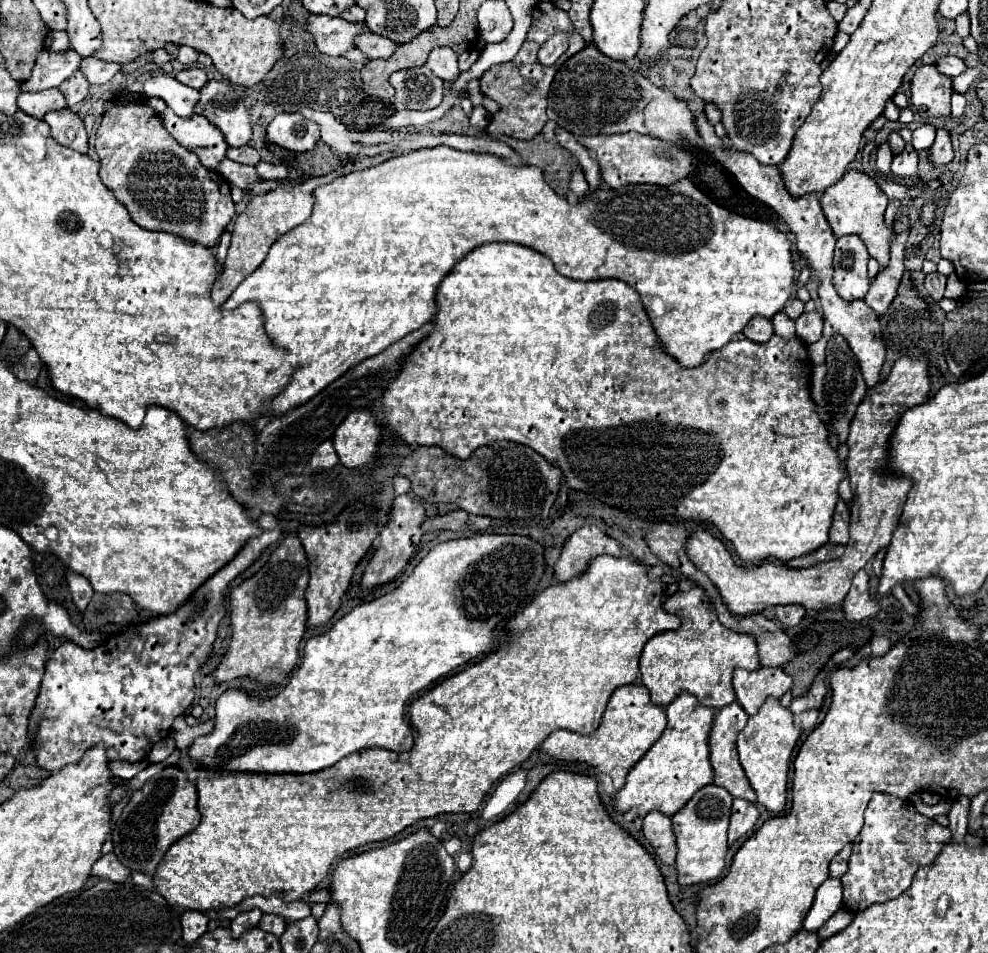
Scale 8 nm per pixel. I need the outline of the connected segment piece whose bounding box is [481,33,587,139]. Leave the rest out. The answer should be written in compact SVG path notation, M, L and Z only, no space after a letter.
M573 33L567 53L555 63L555 67L543 67L537 61L539 47L541 47L539 43L525 39L523 47L519 49L519 53L511 61L493 65L491 69L487 69L481 75L481 93L485 97L491 97L493 101L497 101L501 105L501 111L497 115L493 115L489 121L489 135L493 135L493 137L509 135L515 139L533 139L537 133L541 133L543 125L547 123L547 115L545 115L547 93L549 93L549 87L551 87L555 73L559 71L559 65L563 65L563 61L567 61L569 57L573 57L575 53L585 49L587 41L581 35Z

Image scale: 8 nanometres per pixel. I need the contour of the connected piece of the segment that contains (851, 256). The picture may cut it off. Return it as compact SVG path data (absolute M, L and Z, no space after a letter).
M845 235L837 239L835 257L833 257L833 281L837 293L847 299L863 299L869 291L869 275L867 275L869 253L863 241L855 235Z

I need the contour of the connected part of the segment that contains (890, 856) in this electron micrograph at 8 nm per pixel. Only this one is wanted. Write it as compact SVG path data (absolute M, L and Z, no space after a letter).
M875 793L865 809L865 825L853 843L849 871L841 878L843 907L851 913L859 913L867 909L871 901L885 903L903 893L911 885L915 871L929 865L949 839L951 831L947 827L941 827L933 819L917 813L909 801Z

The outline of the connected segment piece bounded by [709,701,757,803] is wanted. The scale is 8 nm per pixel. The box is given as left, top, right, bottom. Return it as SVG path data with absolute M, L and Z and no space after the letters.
M735 701L727 707L723 707L715 721L713 721L713 729L711 729L711 743L709 743L709 749L711 749L711 765L713 765L713 771L715 771L715 785L719 787L725 787L733 797L741 797L741 799L747 799L751 803L757 803L757 797L755 797L755 791L751 789L745 773L743 773L743 767L737 759L737 733L747 725L747 713L743 711L743 707Z

